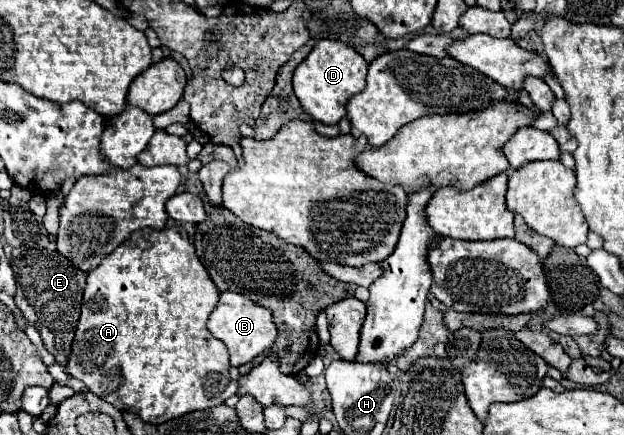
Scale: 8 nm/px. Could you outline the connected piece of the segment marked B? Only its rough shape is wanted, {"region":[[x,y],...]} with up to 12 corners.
{"region":[[234,291],[208,319],[232,367],[278,337],[272,313]]}

